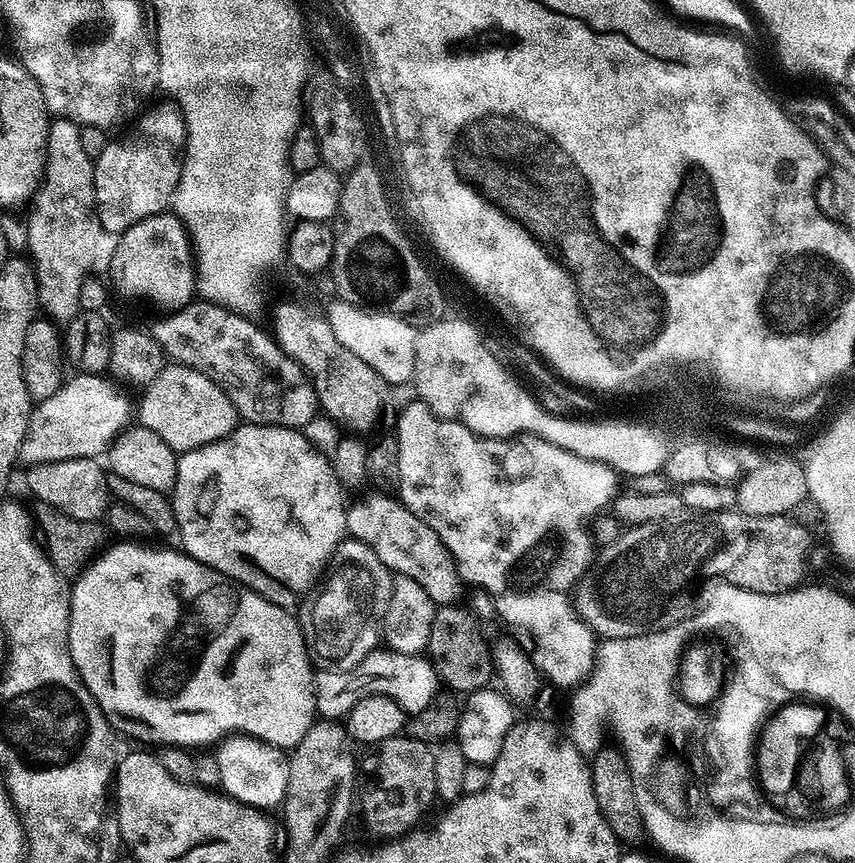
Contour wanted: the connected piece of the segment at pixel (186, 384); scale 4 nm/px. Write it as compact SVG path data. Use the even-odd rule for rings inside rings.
M165 363L161 372L143 389L139 427L154 430L177 454L226 438L238 426L234 402L206 374L190 366Z

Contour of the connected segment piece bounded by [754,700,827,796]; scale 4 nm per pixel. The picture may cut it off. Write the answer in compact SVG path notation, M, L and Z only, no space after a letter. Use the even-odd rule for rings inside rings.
M794 700L781 705L765 721L754 748L754 774L756 778L758 776L762 792L764 790L774 796L792 792L792 767L798 751L798 738L813 739L826 720L825 713L827 711L817 703Z

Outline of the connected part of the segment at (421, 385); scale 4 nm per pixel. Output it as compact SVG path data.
M445 323L439 327L421 327L417 331L414 385L420 395L417 397L429 410L446 420L459 420L478 436L537 436L562 450L570 450L570 454L604 464L617 474L625 472L628 478L655 472L660 455L651 433L623 425L584 427L584 424L552 419L546 408L532 404L512 380L500 372L492 357L480 346L480 335L475 323Z

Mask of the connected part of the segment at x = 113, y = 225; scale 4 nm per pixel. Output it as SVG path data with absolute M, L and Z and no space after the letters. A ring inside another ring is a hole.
M168 104L141 111L128 141L109 139L102 154L94 158L96 213L105 233L125 232L134 222L156 216L171 205L184 165L186 130L181 109Z

